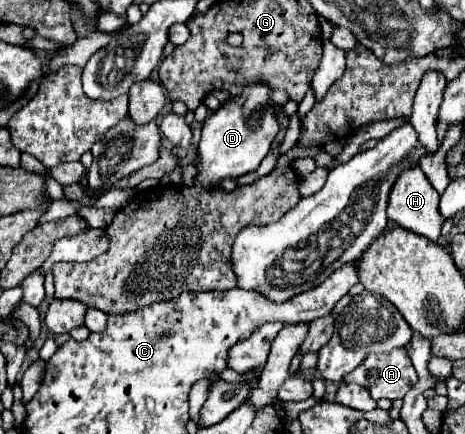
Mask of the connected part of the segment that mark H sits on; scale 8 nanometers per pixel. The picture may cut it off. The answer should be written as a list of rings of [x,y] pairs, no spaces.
[[[414,166],[410,170],[404,170],[396,180],[396,184],[392,186],[386,214],[388,214],[388,220],[398,224],[400,228],[406,228],[414,234],[426,236],[428,240],[436,242],[440,238],[440,228],[444,224],[444,218],[438,212],[438,200],[440,200],[440,194],[432,188],[432,184],[428,182],[420,166]]]

